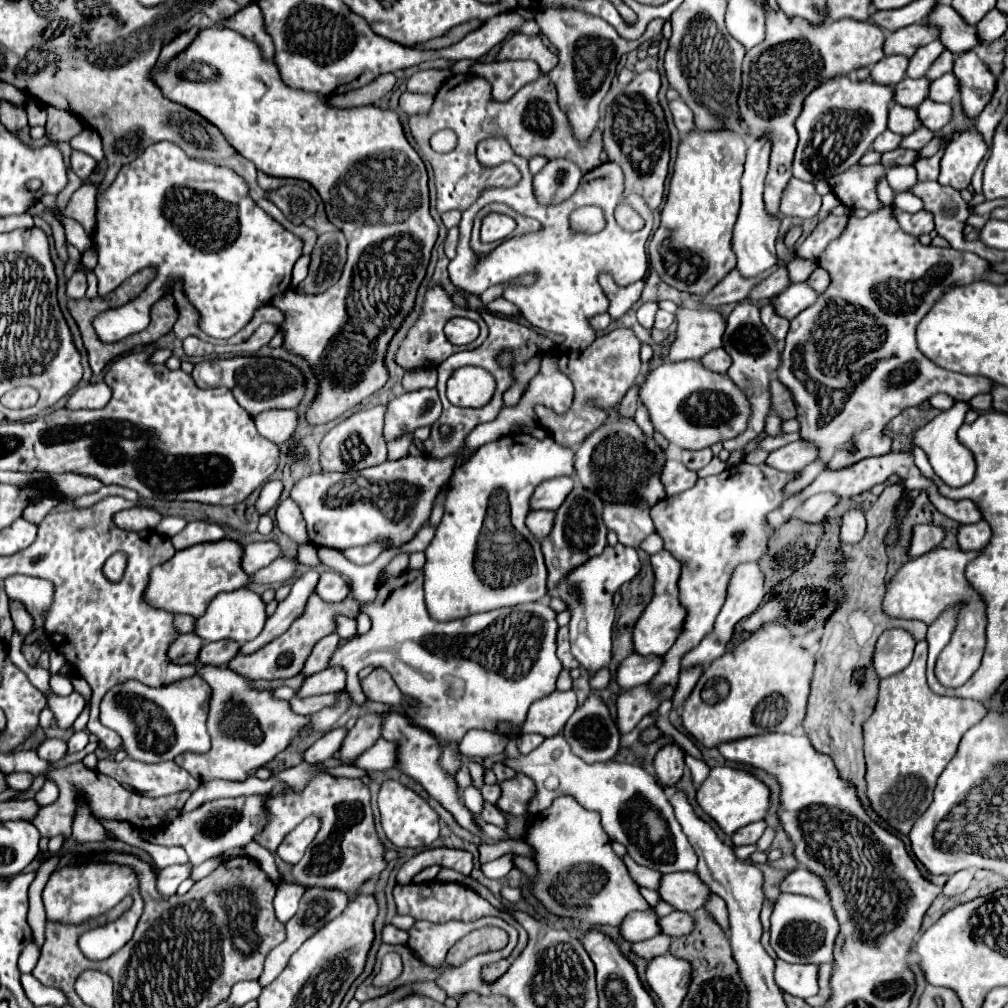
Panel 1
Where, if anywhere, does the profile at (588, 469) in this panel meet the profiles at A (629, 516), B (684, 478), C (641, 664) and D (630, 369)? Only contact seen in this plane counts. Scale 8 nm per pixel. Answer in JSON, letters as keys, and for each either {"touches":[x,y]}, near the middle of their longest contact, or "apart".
{"A":{"touches":[621,503]},"B":{"touches":[662,479]},"C":"apart","D":{"touches":[596,427]}}

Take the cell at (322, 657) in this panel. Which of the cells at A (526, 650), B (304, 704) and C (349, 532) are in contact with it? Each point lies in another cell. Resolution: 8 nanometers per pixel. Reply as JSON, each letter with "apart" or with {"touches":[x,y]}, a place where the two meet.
{"A":{"touches":[333,655]},"B":"apart","C":"apart"}

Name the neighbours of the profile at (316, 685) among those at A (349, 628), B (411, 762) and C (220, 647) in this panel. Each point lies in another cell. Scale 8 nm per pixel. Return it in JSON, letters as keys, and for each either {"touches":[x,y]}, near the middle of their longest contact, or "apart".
{"A":"apart","B":"apart","C":"apart"}

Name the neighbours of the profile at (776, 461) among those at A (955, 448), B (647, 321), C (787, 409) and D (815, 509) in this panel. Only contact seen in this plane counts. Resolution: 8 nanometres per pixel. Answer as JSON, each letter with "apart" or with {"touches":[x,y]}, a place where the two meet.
{"A":{"touches":[815,443]},"B":"apart","C":"apart","D":"apart"}

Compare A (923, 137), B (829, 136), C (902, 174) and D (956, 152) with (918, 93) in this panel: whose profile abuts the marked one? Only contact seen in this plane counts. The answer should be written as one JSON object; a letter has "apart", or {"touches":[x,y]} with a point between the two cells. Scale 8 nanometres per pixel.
{"A":"apart","B":{"touches":[894,94]},"C":"apart","D":"apart"}

